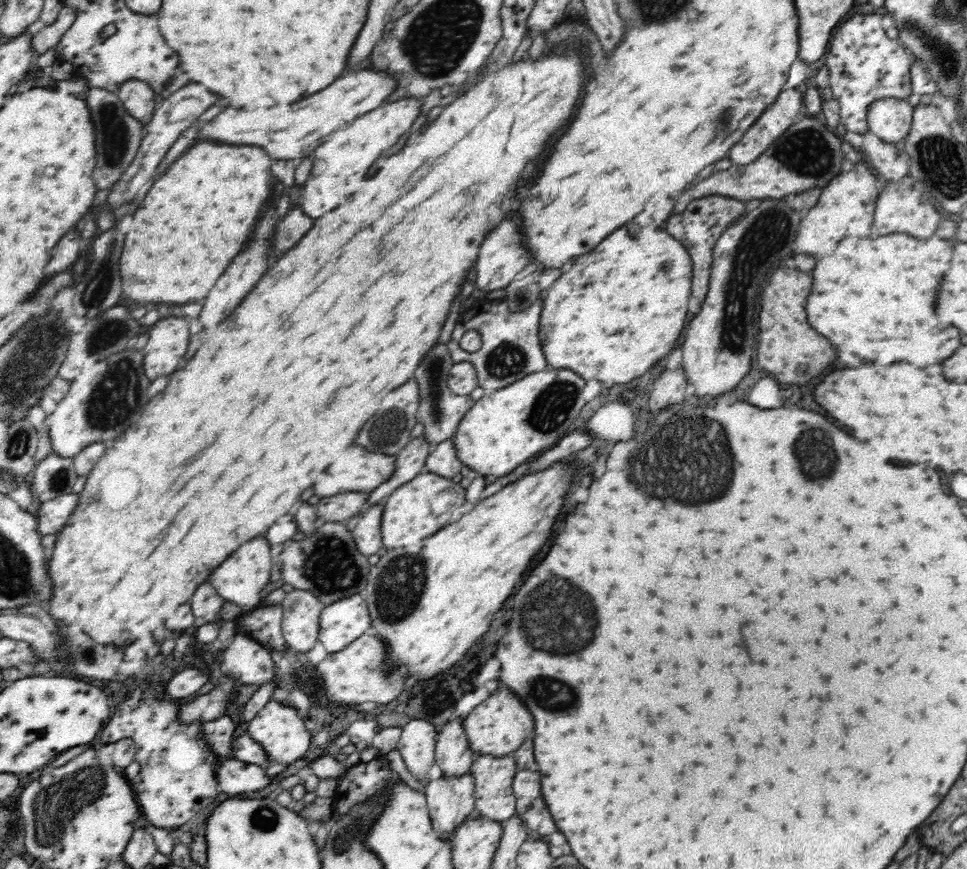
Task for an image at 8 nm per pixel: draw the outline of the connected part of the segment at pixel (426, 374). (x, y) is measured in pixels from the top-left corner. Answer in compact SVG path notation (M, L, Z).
M436 344L414 372L414 380L420 387L420 408L416 412L416 421L418 421L419 433L430 441L432 450L439 442L453 438L460 420L475 403L475 400L469 396L458 396L447 387L445 376L454 363L447 345Z

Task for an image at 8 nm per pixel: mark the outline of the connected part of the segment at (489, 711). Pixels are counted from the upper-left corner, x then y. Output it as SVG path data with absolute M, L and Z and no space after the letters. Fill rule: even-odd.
M502 688L496 694L492 694L488 700L478 704L468 714L465 721L465 732L469 746L474 754L490 754L494 757L503 757L513 754L522 746L522 740L526 738L526 730L534 728L534 716L524 706L522 698L512 694L512 690Z

